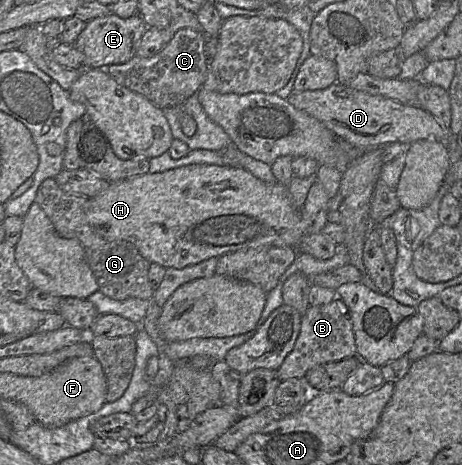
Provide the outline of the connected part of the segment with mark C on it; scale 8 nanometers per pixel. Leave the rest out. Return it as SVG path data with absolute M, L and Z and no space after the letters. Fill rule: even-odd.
M182 28L154 56L135 55L125 63L108 66L106 71L119 84L142 94L161 109L182 104L202 87L207 78L205 36L191 28Z

